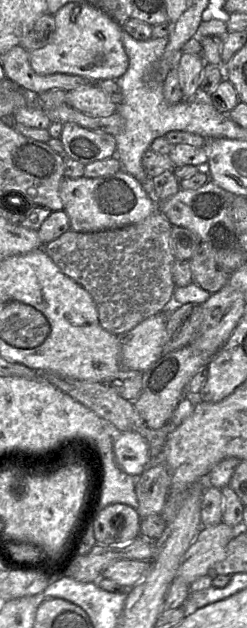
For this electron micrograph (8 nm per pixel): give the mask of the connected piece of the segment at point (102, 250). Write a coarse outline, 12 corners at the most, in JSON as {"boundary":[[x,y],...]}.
{"boundary":[[170,222],[70,229],[43,245],[120,335],[176,287]]}

